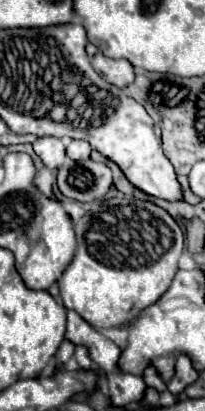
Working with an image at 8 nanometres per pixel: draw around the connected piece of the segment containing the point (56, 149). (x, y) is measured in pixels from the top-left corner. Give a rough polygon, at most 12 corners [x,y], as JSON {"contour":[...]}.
{"contour":[[43,136],[33,150],[49,170],[65,162],[59,138]]}

